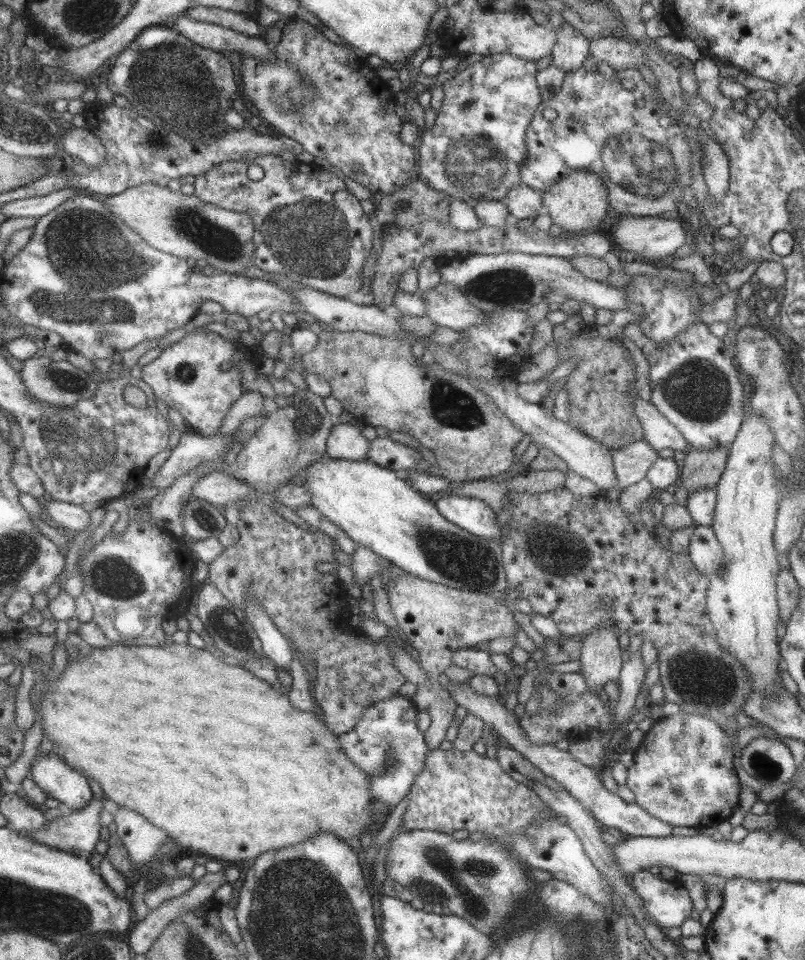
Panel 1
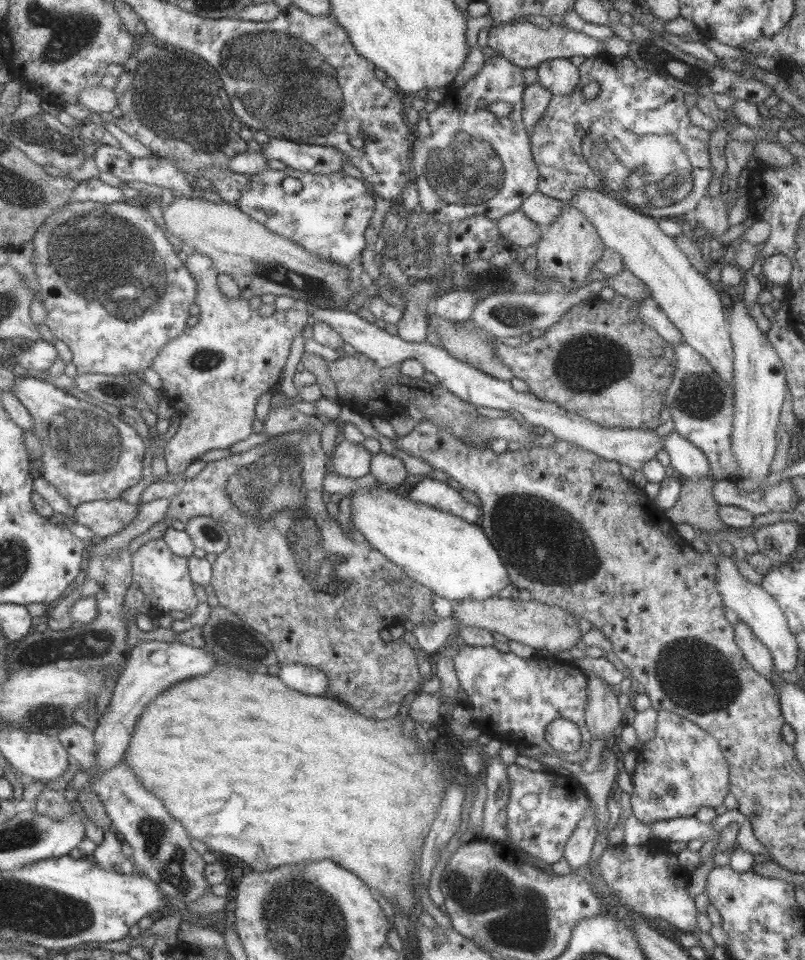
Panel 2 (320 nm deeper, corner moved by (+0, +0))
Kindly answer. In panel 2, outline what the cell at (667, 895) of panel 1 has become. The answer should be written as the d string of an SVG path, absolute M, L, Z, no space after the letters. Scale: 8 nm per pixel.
M665 843L643 845L607 846L597 858L597 864L590 870L591 877L602 880L608 886L619 904L650 918L659 917L681 932L696 933L697 910L693 898L687 893L690 872L678 864L676 855L665 847Z

